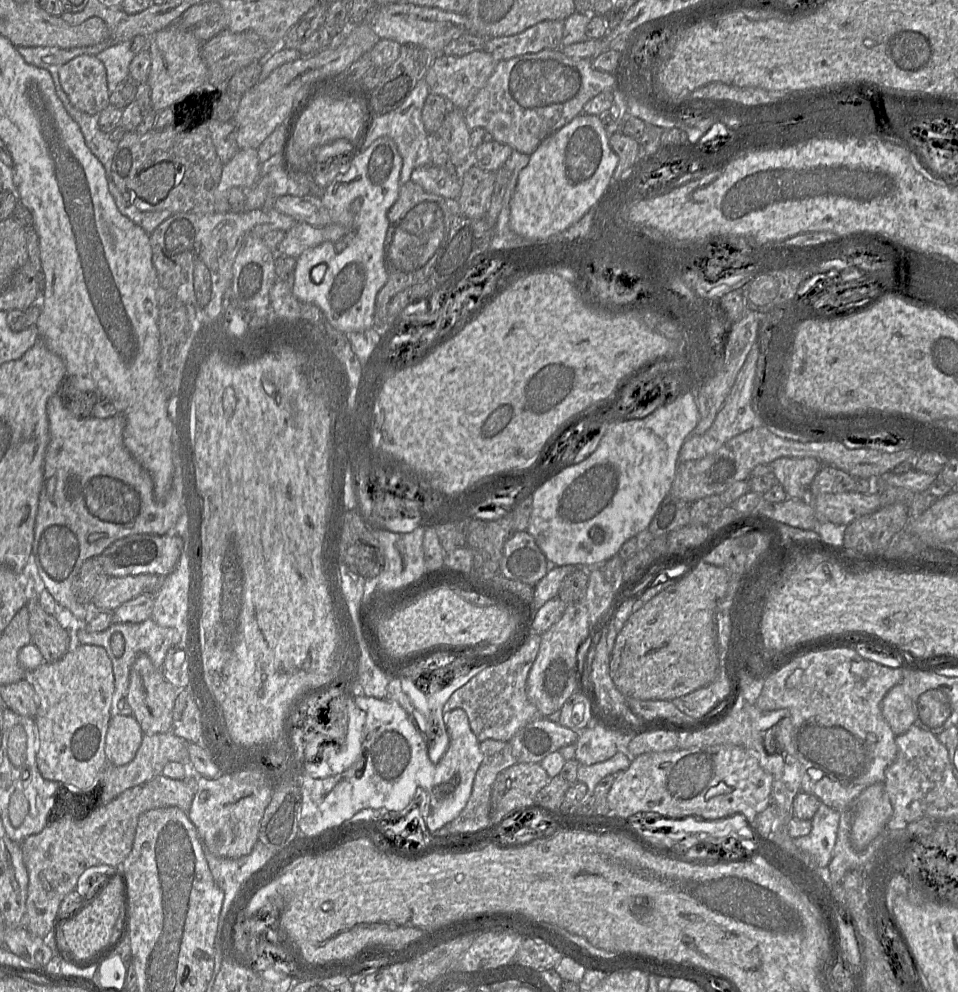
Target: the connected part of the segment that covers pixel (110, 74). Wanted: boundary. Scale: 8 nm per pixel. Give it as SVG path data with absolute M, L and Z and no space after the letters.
M123 41L108 47L96 55L106 68L108 91L111 94L129 75L129 65L135 53L131 41Z

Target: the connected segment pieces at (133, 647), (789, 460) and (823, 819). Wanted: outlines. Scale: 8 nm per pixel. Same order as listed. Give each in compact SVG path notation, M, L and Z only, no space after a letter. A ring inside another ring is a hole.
M149 618L139 623L114 622L103 631L88 632L85 629L77 629L76 639L79 644L102 646L112 662L115 689L110 709L111 716L133 716L127 699L131 666L136 658L144 653L149 656L154 666L162 668L168 650L181 641L181 634L177 629L160 626ZM115 634L121 634L124 638L124 652L120 657L116 657L111 648L111 639Z
M781 457L770 463L788 498L808 499L809 487L820 471L821 462L810 457Z
M821 803L811 820L811 832L794 839L796 846L814 858L816 868L827 868L830 863L839 821L840 811Z

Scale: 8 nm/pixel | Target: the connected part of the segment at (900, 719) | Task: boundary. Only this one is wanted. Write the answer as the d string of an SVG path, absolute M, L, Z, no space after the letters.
M900 683L886 693L881 701L881 711L896 736L905 733L915 723L911 699Z

